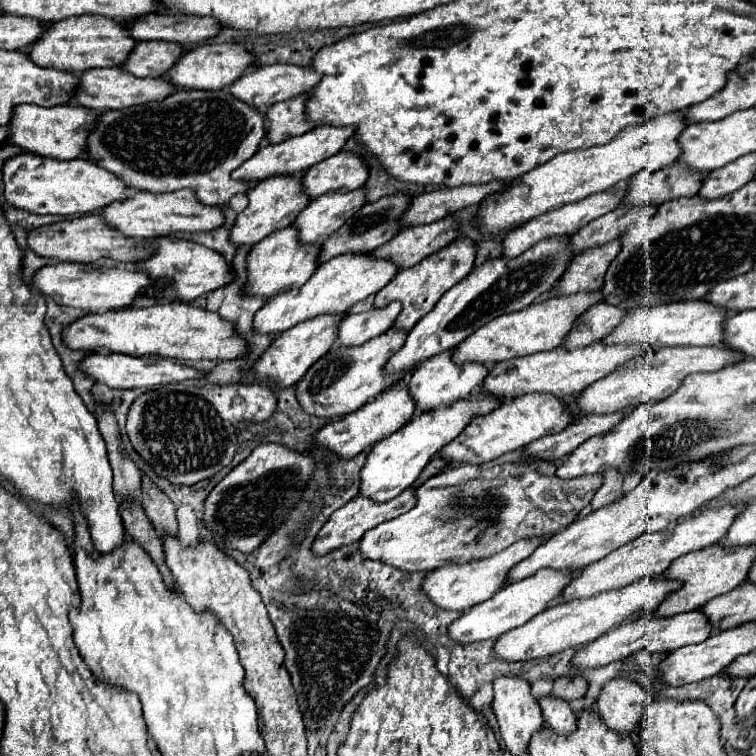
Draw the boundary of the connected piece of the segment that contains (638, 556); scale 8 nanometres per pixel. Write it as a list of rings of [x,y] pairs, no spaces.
[[[735,504],[735,506],[715,506],[713,510],[711,510],[711,508],[705,508],[705,510],[697,512],[697,514],[691,514],[691,518],[679,520],[675,526],[671,526],[671,528],[667,528],[667,530],[653,532],[653,534],[641,534],[641,536],[637,536],[633,542],[629,542],[629,544],[625,544],[625,546],[617,548],[615,552],[607,554],[605,558],[597,560],[595,564],[589,564],[587,568],[583,568],[583,570],[581,570],[581,572],[579,572],[579,574],[571,580],[571,584],[565,588],[563,598],[565,598],[565,600],[585,598],[585,596],[593,596],[593,594],[599,594],[599,592],[607,592],[607,590],[623,588],[623,586],[627,586],[627,584],[631,584],[631,582],[641,580],[643,576],[661,576],[661,574],[663,574],[663,572],[671,566],[671,562],[673,562],[673,560],[677,560],[679,556],[685,556],[685,554],[689,554],[689,552],[695,552],[695,550],[707,548],[707,546],[711,546],[711,544],[717,544],[717,542],[723,538],[723,534],[727,534],[727,530],[729,530],[731,522],[737,518],[737,514],[739,514],[739,512],[743,512],[745,508],[747,508],[747,504]]]

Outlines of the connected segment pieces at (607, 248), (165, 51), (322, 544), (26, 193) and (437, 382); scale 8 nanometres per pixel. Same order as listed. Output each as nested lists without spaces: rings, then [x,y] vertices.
[[[615,238],[595,250],[585,250],[575,256],[569,270],[563,274],[551,296],[567,296],[581,290],[599,290],[609,264],[621,250],[621,238]]]
[[[137,42],[131,58],[121,66],[133,76],[159,78],[167,74],[185,54],[185,48],[175,42]]]
[[[433,456],[431,462],[429,462],[429,464],[425,466],[425,470],[421,472],[421,476],[419,476],[411,486],[409,486],[407,490],[403,490],[399,496],[395,496],[393,500],[387,500],[387,502],[373,502],[373,500],[357,494],[357,496],[355,496],[353,500],[349,500],[343,508],[335,510],[335,514],[331,514],[331,518],[327,520],[327,524],[321,528],[321,532],[319,532],[319,536],[317,536],[315,544],[313,544],[315,554],[327,554],[327,550],[335,550],[335,548],[339,548],[339,546],[347,546],[347,544],[351,544],[351,542],[357,542],[357,540],[361,540],[361,536],[363,536],[367,530],[379,526],[381,522],[393,520],[395,516],[401,516],[401,514],[409,512],[409,510],[415,506],[415,502],[417,502],[417,498],[415,498],[415,488],[419,488],[427,478],[443,472],[447,466],[449,466],[447,460],[443,460],[443,458],[439,458],[439,456]]]
[[[19,154],[3,166],[5,198],[9,204],[33,214],[89,214],[109,206],[115,200],[127,200],[129,188],[115,174],[97,166],[87,158],[55,160],[37,154]]]
[[[447,350],[445,354],[437,354],[435,358],[429,358],[419,364],[419,368],[413,372],[409,380],[409,390],[417,402],[417,408],[427,412],[437,406],[447,406],[447,404],[453,404],[455,400],[467,398],[467,394],[481,388],[487,374],[489,374],[489,368],[485,364],[475,364],[475,362],[455,364],[453,350]]]

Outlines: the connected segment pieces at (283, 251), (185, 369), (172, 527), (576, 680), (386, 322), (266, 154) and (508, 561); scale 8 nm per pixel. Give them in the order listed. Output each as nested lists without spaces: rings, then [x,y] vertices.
[[[291,224],[283,230],[277,230],[263,238],[259,244],[253,246],[249,258],[247,258],[247,268],[249,268],[249,282],[245,286],[247,294],[257,294],[263,298],[273,298],[281,290],[293,290],[303,286],[311,274],[317,270],[319,262],[319,250],[321,244],[303,244],[297,238],[297,226]]]
[[[91,354],[81,362],[81,370],[89,374],[91,378],[111,386],[111,388],[157,388],[171,382],[185,382],[185,380],[199,380],[205,376],[205,372],[191,368],[179,360],[169,358],[135,358],[125,354]]]
[[[147,474],[141,478],[141,504],[145,508],[147,518],[159,528],[159,534],[165,532],[177,534],[177,520],[175,520],[175,506],[173,502],[151,482]]]
[[[579,674],[579,676],[559,676],[553,682],[553,696],[559,696],[563,700],[575,700],[575,698],[583,698],[587,692],[589,682]]]
[[[389,302],[385,308],[371,308],[361,314],[349,314],[339,326],[337,344],[357,346],[387,332],[401,314],[401,302]]]
[[[321,124],[315,130],[303,134],[303,136],[293,136],[287,138],[279,144],[267,144],[263,146],[255,156],[251,156],[245,164],[241,164],[235,172],[233,178],[235,180],[247,180],[247,182],[255,182],[255,180],[265,180],[269,176],[299,176],[305,170],[309,170],[313,164],[337,154],[345,142],[353,136],[355,126],[333,126],[333,124]]]
[[[543,536],[543,538],[523,538],[521,542],[515,542],[515,544],[507,546],[505,550],[501,550],[501,552],[489,556],[489,558],[471,560],[471,562],[465,562],[465,564],[447,564],[447,566],[443,566],[439,570],[433,570],[431,574],[427,574],[427,578],[423,582],[423,592],[443,610],[465,612],[465,610],[473,608],[475,604],[485,602],[493,594],[497,594],[507,584],[509,570],[517,562],[531,556],[533,550],[539,544],[543,544],[543,540],[547,540],[547,536]]]

